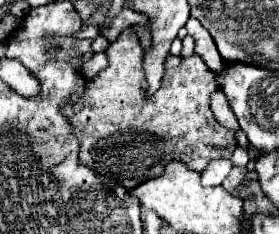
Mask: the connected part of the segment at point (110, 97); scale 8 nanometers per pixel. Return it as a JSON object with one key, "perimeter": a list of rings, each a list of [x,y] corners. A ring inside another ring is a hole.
{"perimeter":[[[125,28],[115,42],[107,46],[109,54],[109,66],[97,74],[95,80],[85,84],[85,92],[79,98],[75,106],[65,106],[65,114],[75,126],[77,138],[81,140],[81,162],[89,164],[95,172],[113,178],[121,186],[133,190],[137,184],[143,184],[145,180],[151,180],[155,176],[161,176],[165,170],[165,164],[179,160],[189,164],[189,168],[203,172],[205,166],[211,160],[219,158],[231,158],[233,150],[237,148],[235,132],[231,128],[219,126],[215,120],[209,100],[211,94],[221,90],[219,74],[213,72],[199,54],[193,54],[189,58],[181,58],[181,64],[177,68],[165,70],[165,76],[161,80],[161,86],[155,94],[147,94],[147,80],[143,74],[143,48],[139,34],[135,28]]]}

